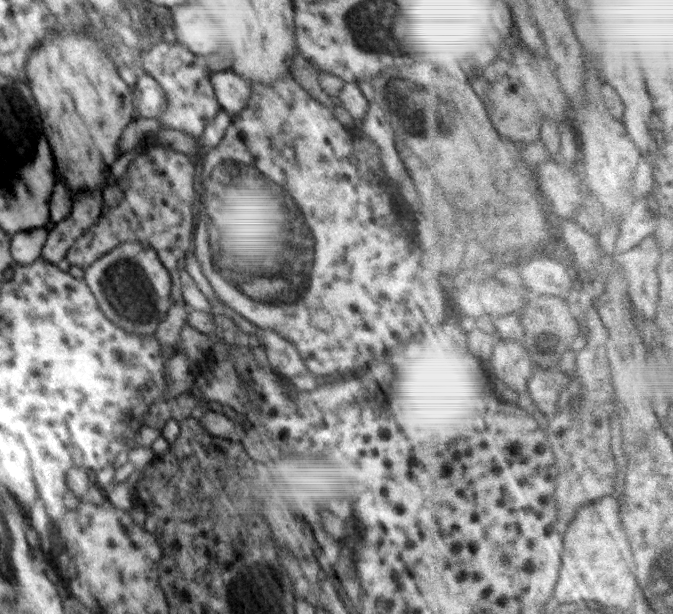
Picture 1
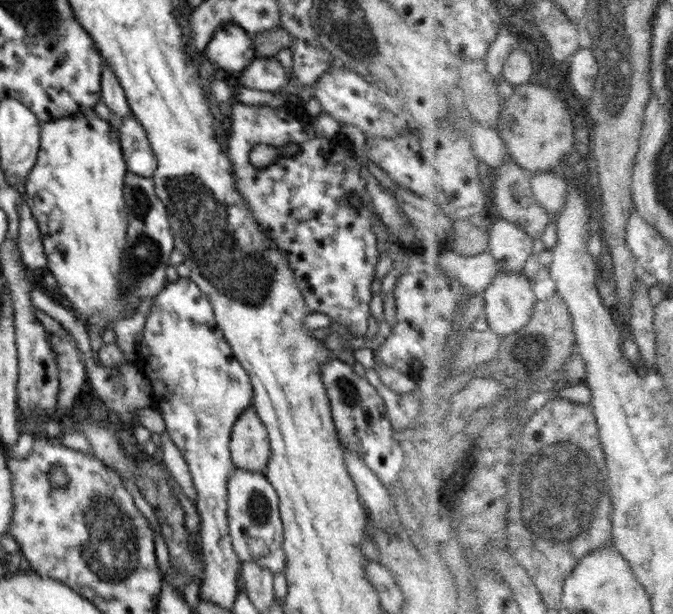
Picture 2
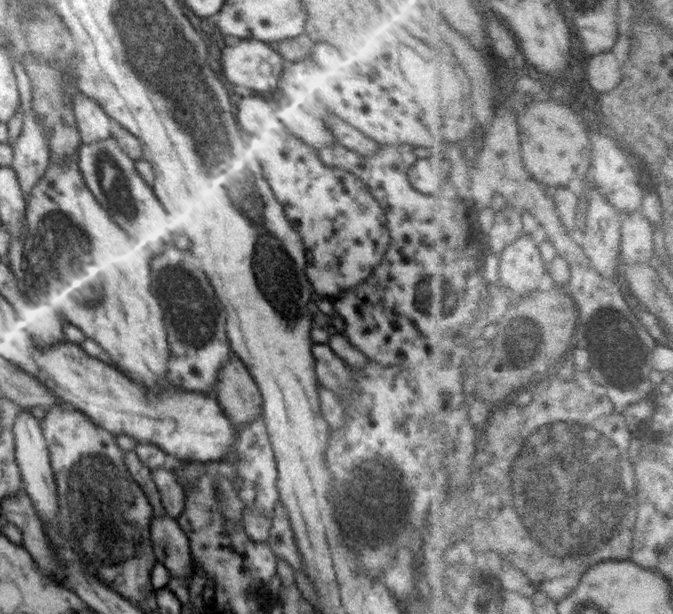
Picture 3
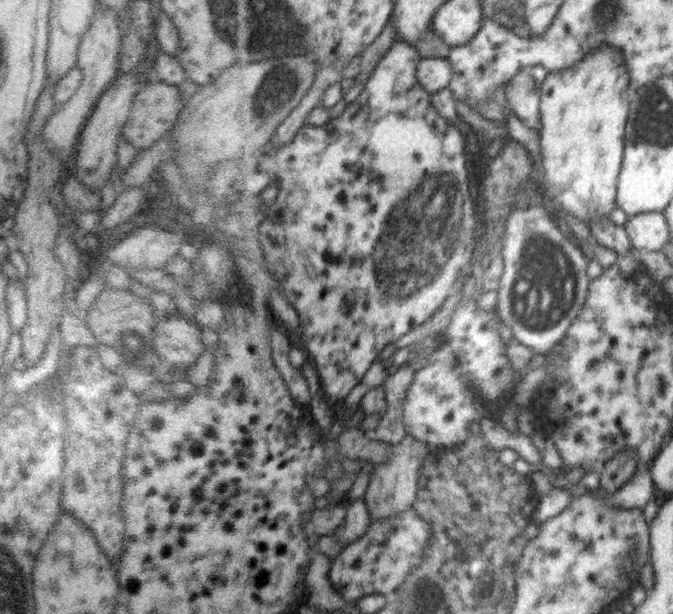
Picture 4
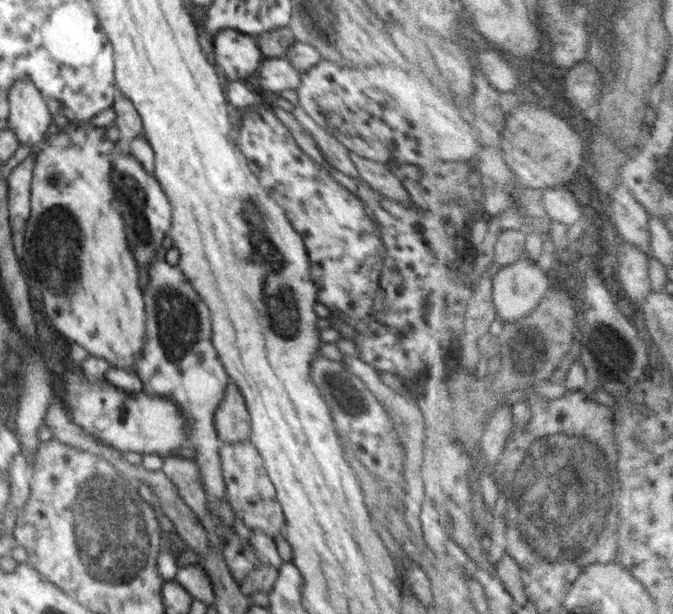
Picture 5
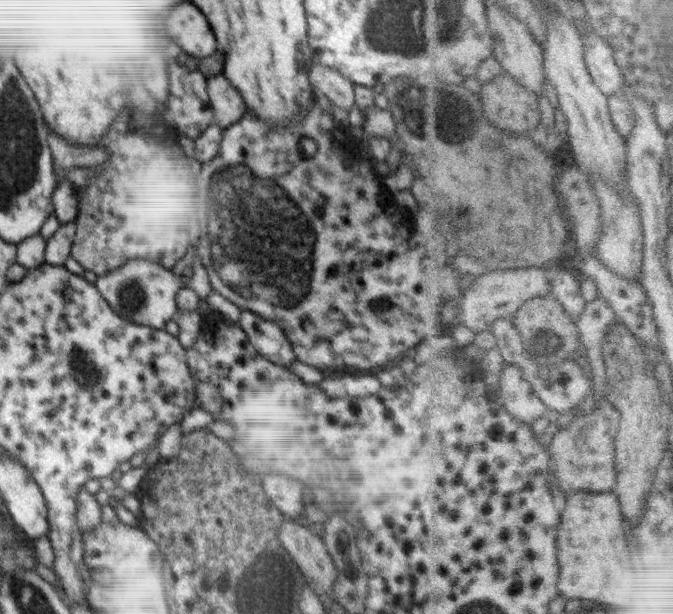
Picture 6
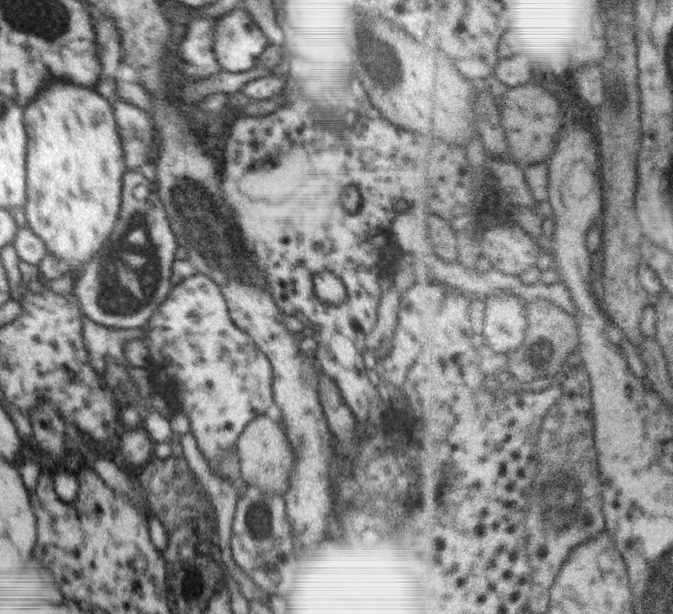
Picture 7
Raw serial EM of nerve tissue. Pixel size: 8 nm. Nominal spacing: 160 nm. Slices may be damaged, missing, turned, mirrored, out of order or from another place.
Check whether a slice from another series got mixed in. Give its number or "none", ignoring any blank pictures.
none

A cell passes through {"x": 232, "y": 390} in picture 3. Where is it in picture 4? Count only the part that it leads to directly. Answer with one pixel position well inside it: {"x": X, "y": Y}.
{"x": 390, "y": 490}

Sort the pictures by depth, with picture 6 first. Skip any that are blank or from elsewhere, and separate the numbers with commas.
6, 1, 4, 7, 2, 5, 3

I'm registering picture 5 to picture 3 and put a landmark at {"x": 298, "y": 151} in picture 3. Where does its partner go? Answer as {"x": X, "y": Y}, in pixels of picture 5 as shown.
{"x": 290, "y": 157}

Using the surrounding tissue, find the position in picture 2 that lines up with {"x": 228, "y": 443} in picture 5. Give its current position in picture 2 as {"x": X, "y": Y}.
{"x": 233, "y": 452}

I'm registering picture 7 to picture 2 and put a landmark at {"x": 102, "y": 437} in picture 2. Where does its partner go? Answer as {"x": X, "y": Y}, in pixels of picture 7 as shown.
{"x": 105, "y": 437}

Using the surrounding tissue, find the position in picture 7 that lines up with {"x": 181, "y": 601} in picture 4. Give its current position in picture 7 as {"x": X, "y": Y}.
{"x": 486, "y": 613}

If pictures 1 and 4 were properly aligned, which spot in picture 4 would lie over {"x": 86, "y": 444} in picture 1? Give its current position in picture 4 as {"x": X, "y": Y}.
{"x": 593, "y": 459}

